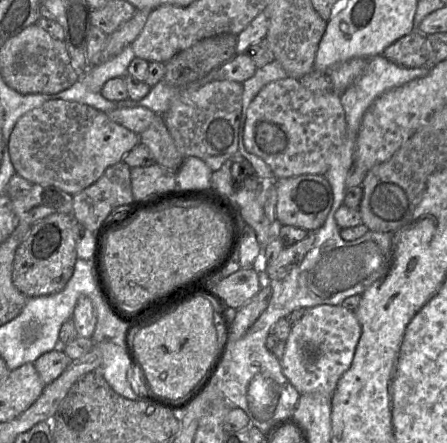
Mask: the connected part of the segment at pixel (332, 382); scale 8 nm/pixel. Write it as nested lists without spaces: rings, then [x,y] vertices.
[[[318,305],[307,308],[303,317],[292,326],[281,360],[282,371],[299,394],[321,394],[332,400],[337,383],[350,368],[362,328],[354,311],[341,305]]]

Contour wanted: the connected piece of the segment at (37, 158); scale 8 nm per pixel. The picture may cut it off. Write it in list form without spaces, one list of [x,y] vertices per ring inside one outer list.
[[[50,99],[18,119],[8,147],[17,174],[31,184],[54,186],[74,196],[95,183],[108,167],[121,162],[138,143],[139,135],[112,121],[105,112],[74,101]]]

